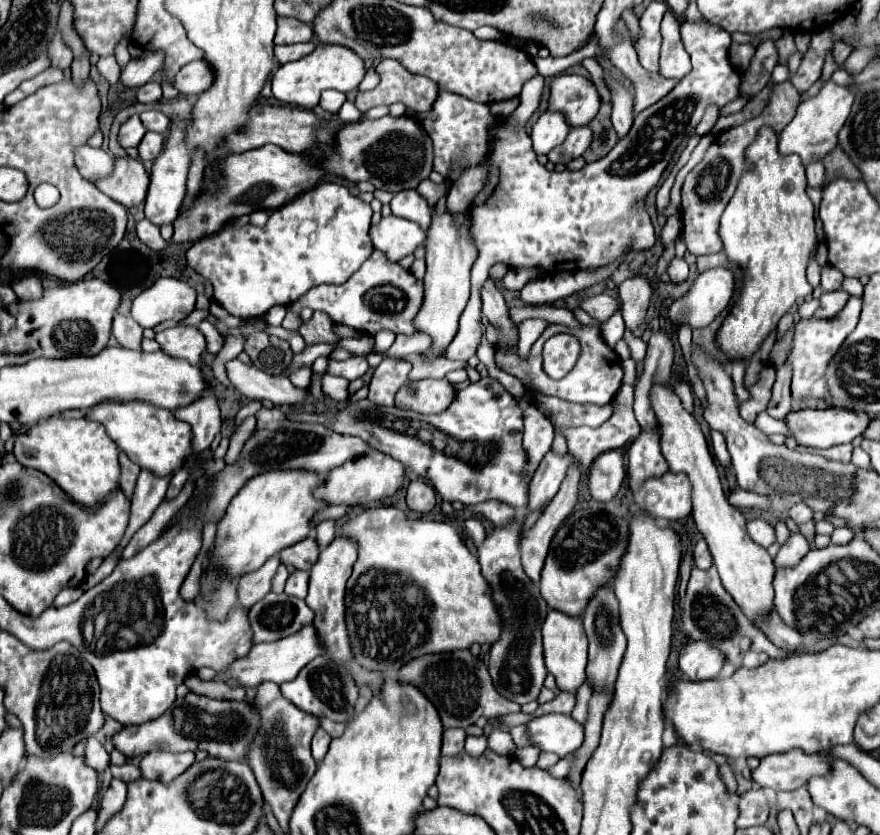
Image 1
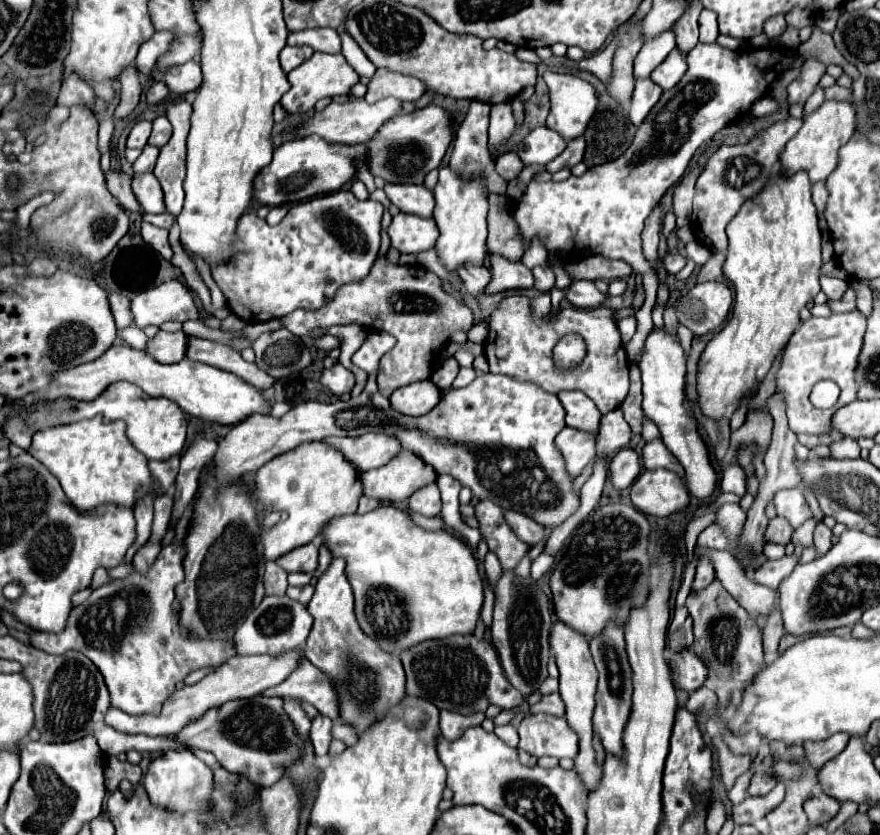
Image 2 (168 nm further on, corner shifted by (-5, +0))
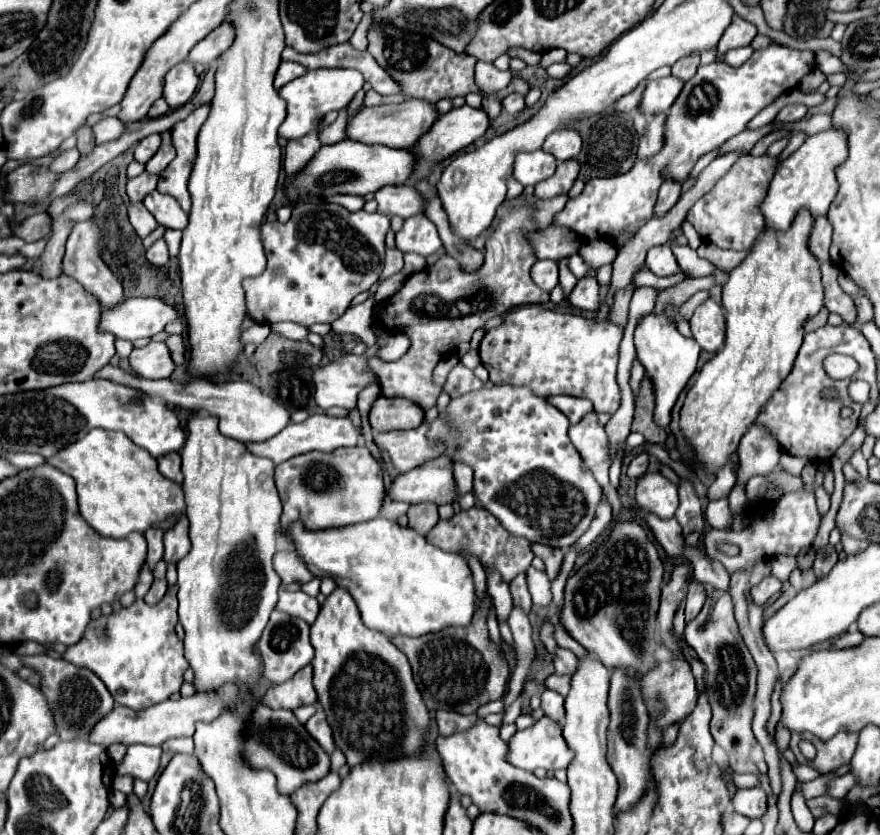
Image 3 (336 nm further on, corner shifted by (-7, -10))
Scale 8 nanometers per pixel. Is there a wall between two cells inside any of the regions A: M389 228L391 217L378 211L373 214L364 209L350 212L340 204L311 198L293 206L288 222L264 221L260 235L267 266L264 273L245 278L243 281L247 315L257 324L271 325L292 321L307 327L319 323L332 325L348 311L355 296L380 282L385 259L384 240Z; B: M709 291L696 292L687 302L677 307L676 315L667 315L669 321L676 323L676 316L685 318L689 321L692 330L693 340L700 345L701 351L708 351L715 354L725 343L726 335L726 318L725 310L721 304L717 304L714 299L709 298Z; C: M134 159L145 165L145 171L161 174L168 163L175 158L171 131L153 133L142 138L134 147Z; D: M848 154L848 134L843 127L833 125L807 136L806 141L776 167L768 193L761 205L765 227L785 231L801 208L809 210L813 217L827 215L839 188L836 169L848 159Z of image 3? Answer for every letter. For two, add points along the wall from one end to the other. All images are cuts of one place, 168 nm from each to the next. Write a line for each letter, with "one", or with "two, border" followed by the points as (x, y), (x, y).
A: one
B: two, border (708, 297), (693, 310), (689, 321)
C: two, border (161, 134), (157, 149), (145, 164)
D: one

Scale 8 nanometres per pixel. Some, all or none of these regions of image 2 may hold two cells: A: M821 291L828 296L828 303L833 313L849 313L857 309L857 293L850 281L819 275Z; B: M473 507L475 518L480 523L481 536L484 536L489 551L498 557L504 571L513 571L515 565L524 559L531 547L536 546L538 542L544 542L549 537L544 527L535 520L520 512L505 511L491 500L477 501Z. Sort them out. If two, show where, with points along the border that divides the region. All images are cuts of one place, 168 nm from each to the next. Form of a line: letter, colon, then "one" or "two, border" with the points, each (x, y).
A: two, border (850, 286), (839, 299), (828, 302)
B: two, border (505, 511), (504, 517), (511, 529), (520, 539), (531, 546)

